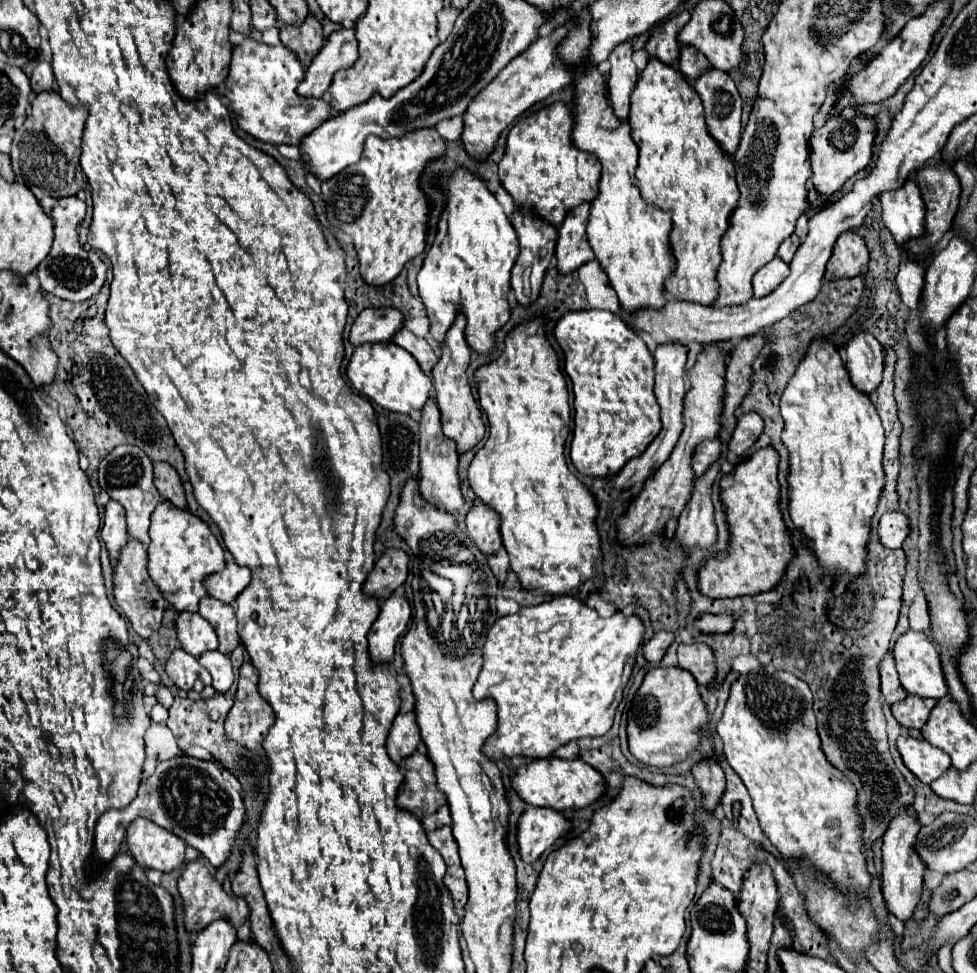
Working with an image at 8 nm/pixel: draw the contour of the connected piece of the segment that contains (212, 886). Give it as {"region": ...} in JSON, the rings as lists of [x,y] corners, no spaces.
{"region":[[[199,855],[195,861],[189,861],[185,865],[183,875],[179,877],[179,893],[181,893],[183,903],[185,903],[185,925],[189,931],[201,931],[211,921],[215,921],[219,917],[227,917],[237,927],[237,939],[251,937],[247,901],[243,901],[243,897],[239,897],[239,895],[227,895],[225,893],[221,883],[211,873],[211,867],[203,861],[203,855]]]}

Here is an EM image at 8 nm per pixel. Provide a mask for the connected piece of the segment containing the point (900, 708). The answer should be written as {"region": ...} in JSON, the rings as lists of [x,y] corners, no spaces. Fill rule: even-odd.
{"region":[[[907,695],[907,699],[895,703],[891,711],[893,711],[893,717],[899,721],[899,725],[903,725],[905,729],[923,729],[935,705],[937,705],[937,699],[923,699],[923,697]]]}

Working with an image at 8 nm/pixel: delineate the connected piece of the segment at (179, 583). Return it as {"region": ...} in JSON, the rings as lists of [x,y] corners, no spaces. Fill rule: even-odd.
{"region":[[[155,461],[155,487],[165,497],[165,501],[161,501],[151,515],[151,527],[149,527],[151,543],[147,547],[149,575],[159,585],[165,599],[177,611],[197,611],[201,597],[207,593],[203,587],[203,579],[209,573],[225,569],[225,557],[223,557],[225,549],[211,533],[209,525],[191,511],[187,511],[181,477],[165,461]],[[175,505],[179,509],[175,509]]]}

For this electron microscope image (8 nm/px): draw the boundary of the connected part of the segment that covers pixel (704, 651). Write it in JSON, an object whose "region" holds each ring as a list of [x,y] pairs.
{"region":[[[691,643],[679,645],[679,667],[689,671],[695,681],[699,683],[699,687],[707,687],[715,675],[717,675],[717,661],[715,661],[715,653],[709,645],[705,643]]]}

